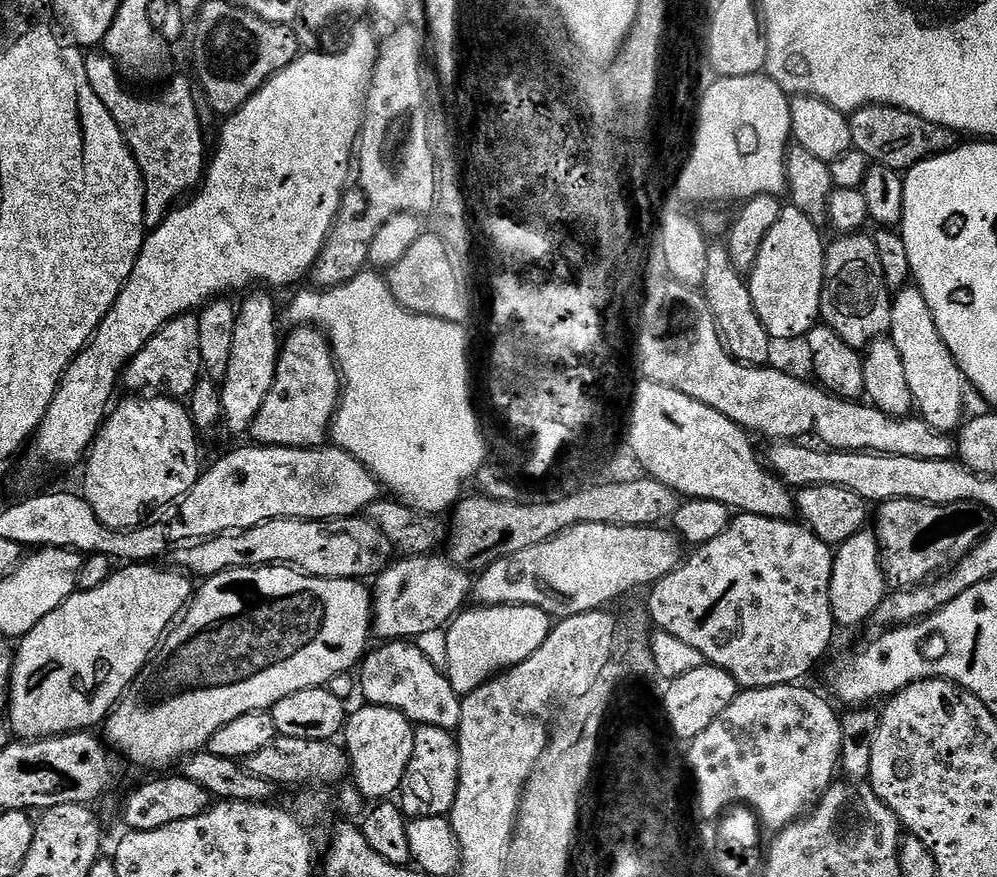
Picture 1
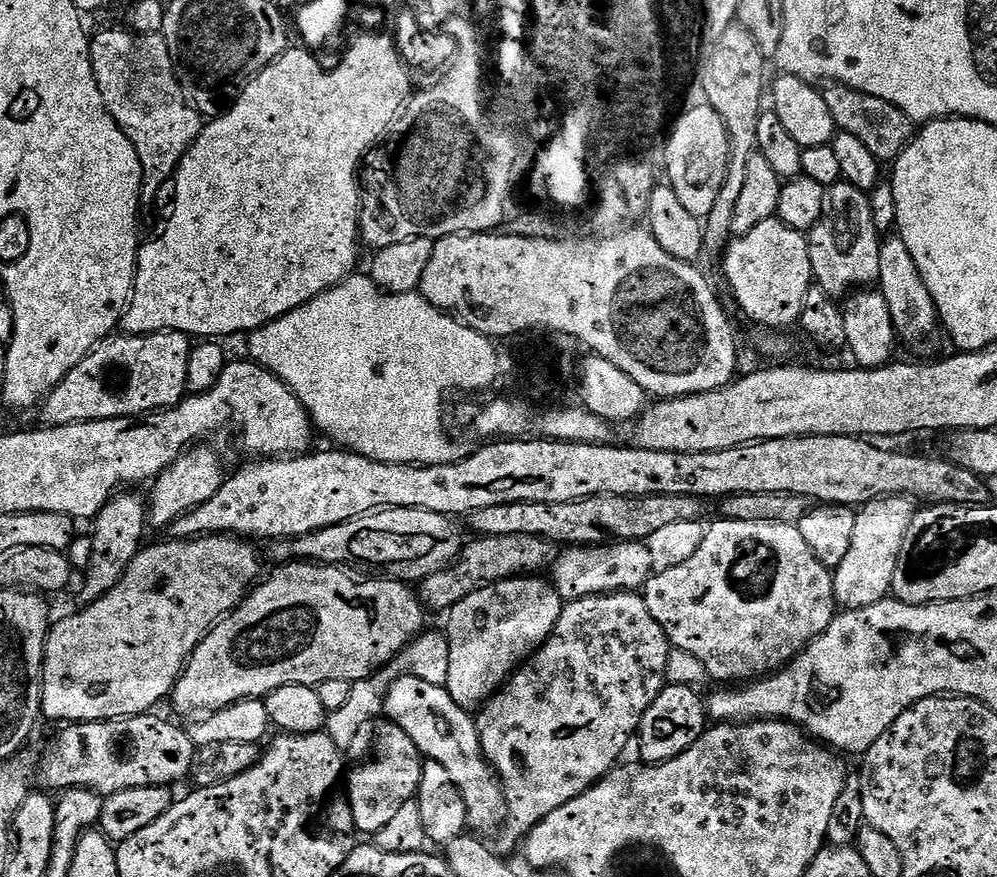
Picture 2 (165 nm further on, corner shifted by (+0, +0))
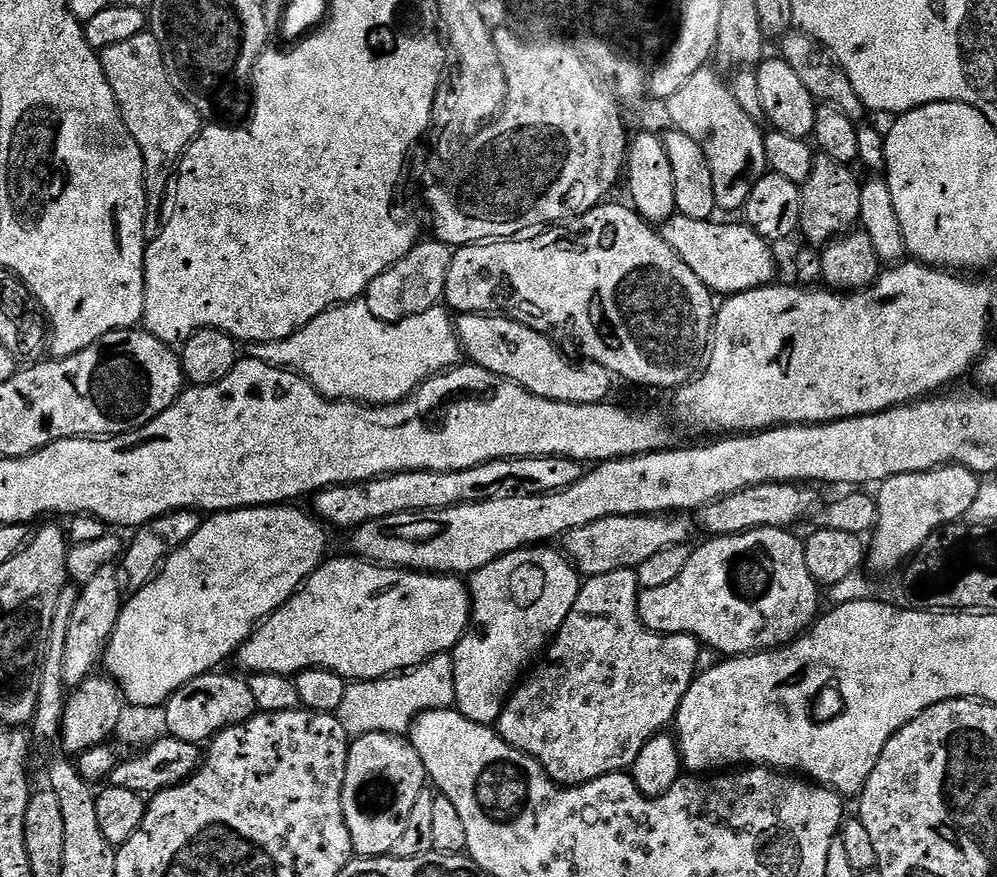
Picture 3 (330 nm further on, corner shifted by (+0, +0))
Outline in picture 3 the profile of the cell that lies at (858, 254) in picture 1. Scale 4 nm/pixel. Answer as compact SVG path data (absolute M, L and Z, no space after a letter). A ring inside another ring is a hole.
M817 155L814 166L810 170L810 178L800 190L802 198L802 214L800 215L799 235L805 236L807 243L812 246L827 246L833 240L848 235L857 227L860 211L862 210L861 177L852 173L853 169L847 164L839 164L829 156Z

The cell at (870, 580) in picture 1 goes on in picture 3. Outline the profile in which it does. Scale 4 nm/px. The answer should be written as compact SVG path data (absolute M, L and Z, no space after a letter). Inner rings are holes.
M950 464L929 472L898 474L883 481L875 493L879 520L876 531L870 536L870 547L866 552L867 567L872 567L876 572L899 569L934 533L967 517L970 506L974 506L978 498L981 483L977 473L960 464Z

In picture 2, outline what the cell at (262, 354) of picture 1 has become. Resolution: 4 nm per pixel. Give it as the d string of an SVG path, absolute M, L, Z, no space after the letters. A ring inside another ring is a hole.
M200 442L189 447L161 476L151 481L152 493L147 493L146 496L147 527L171 529L172 524L178 522L178 518L182 518L187 512L193 512L204 502L210 502L210 498L214 498L214 494L222 490L225 479L224 464L220 461L219 454L208 445L208 442Z

